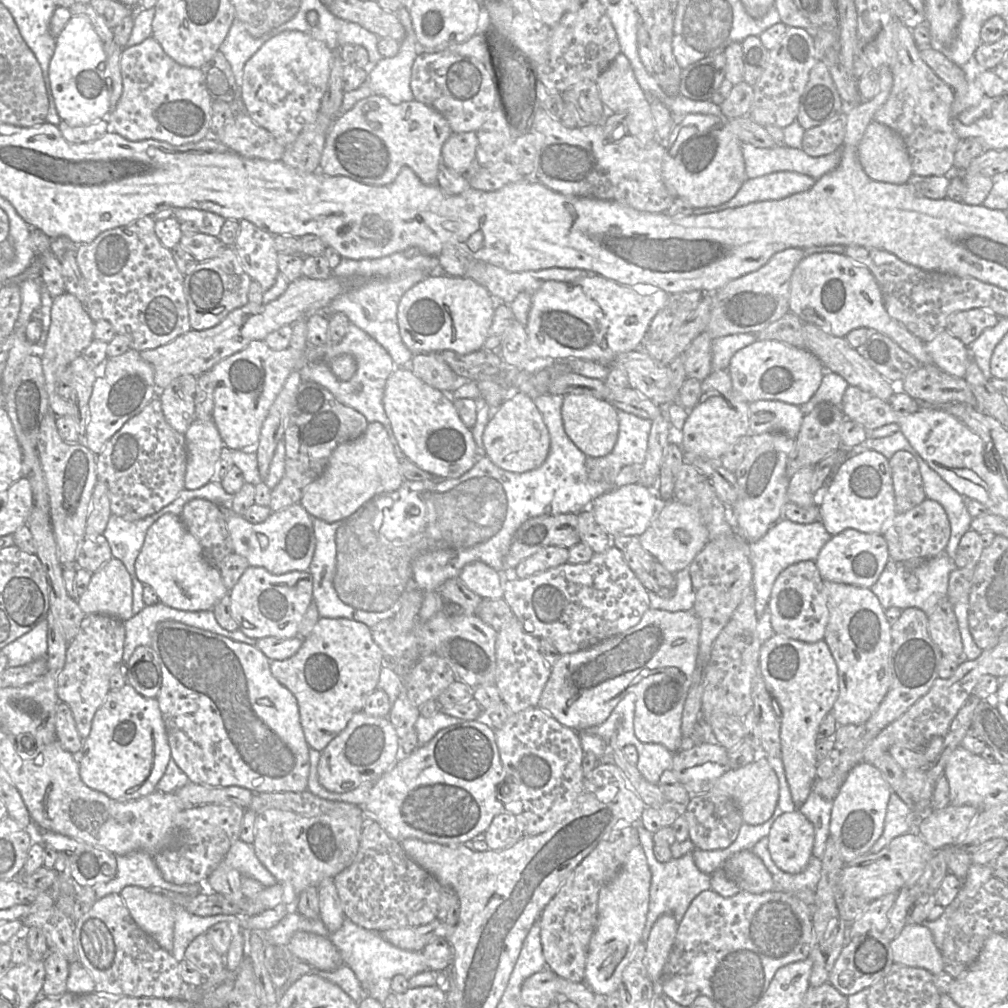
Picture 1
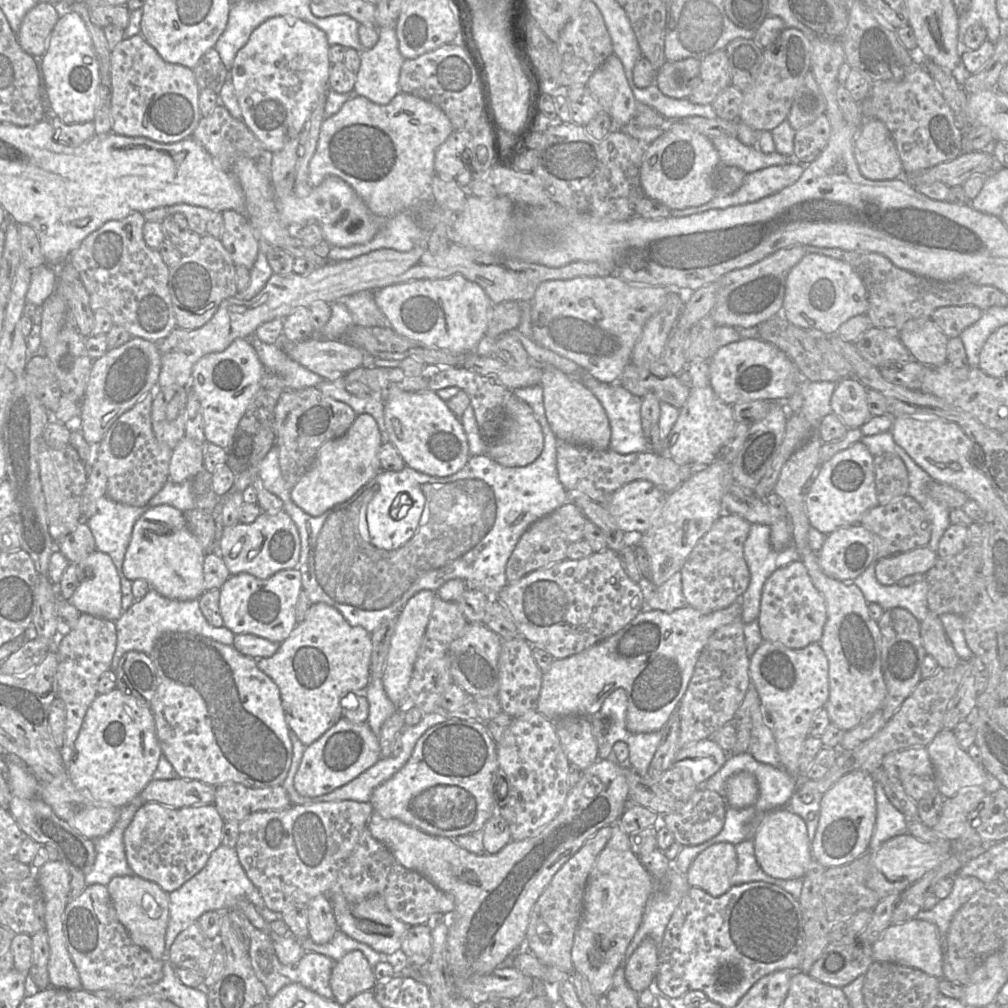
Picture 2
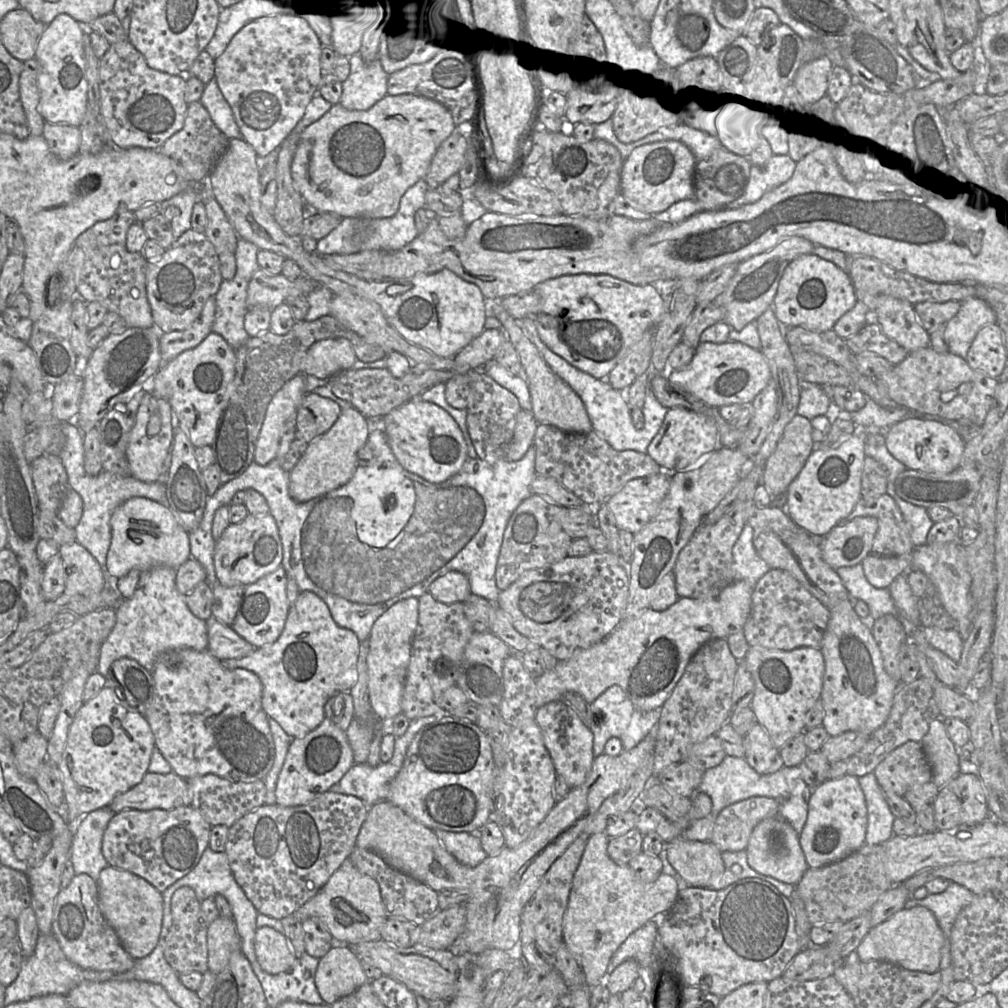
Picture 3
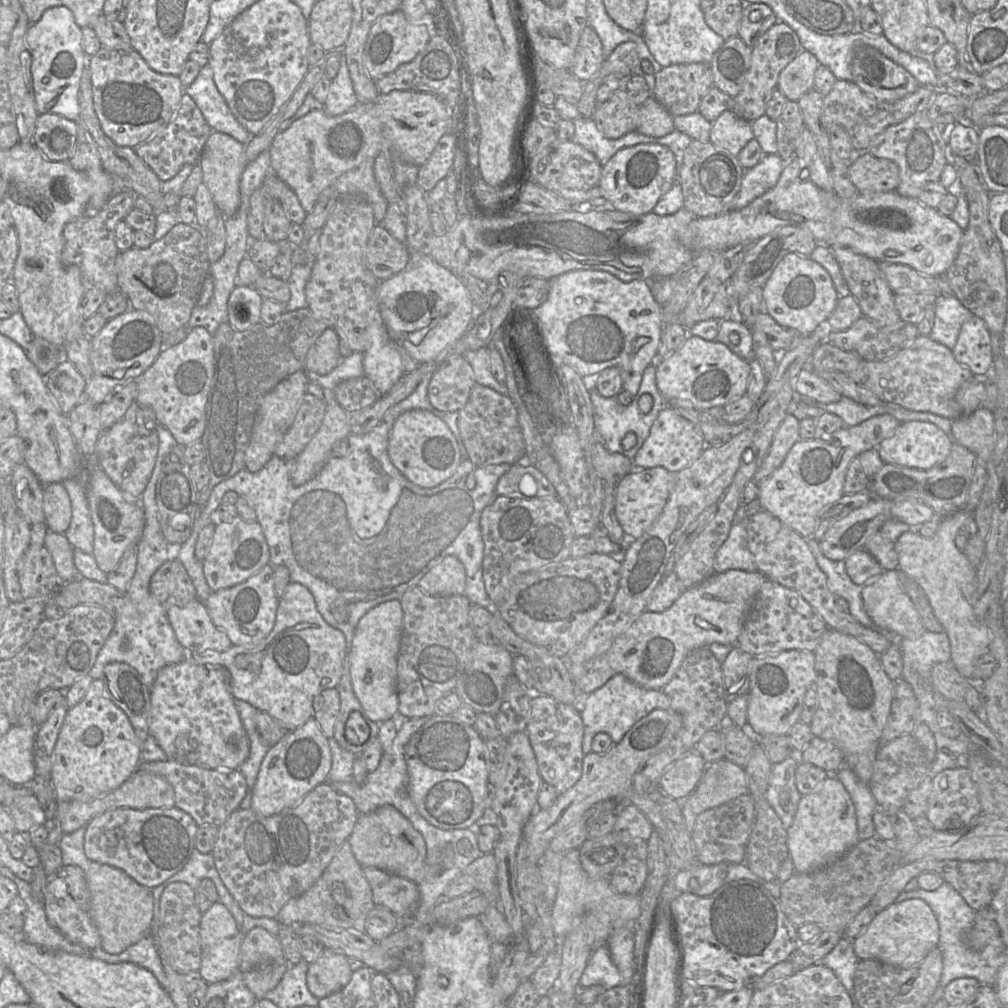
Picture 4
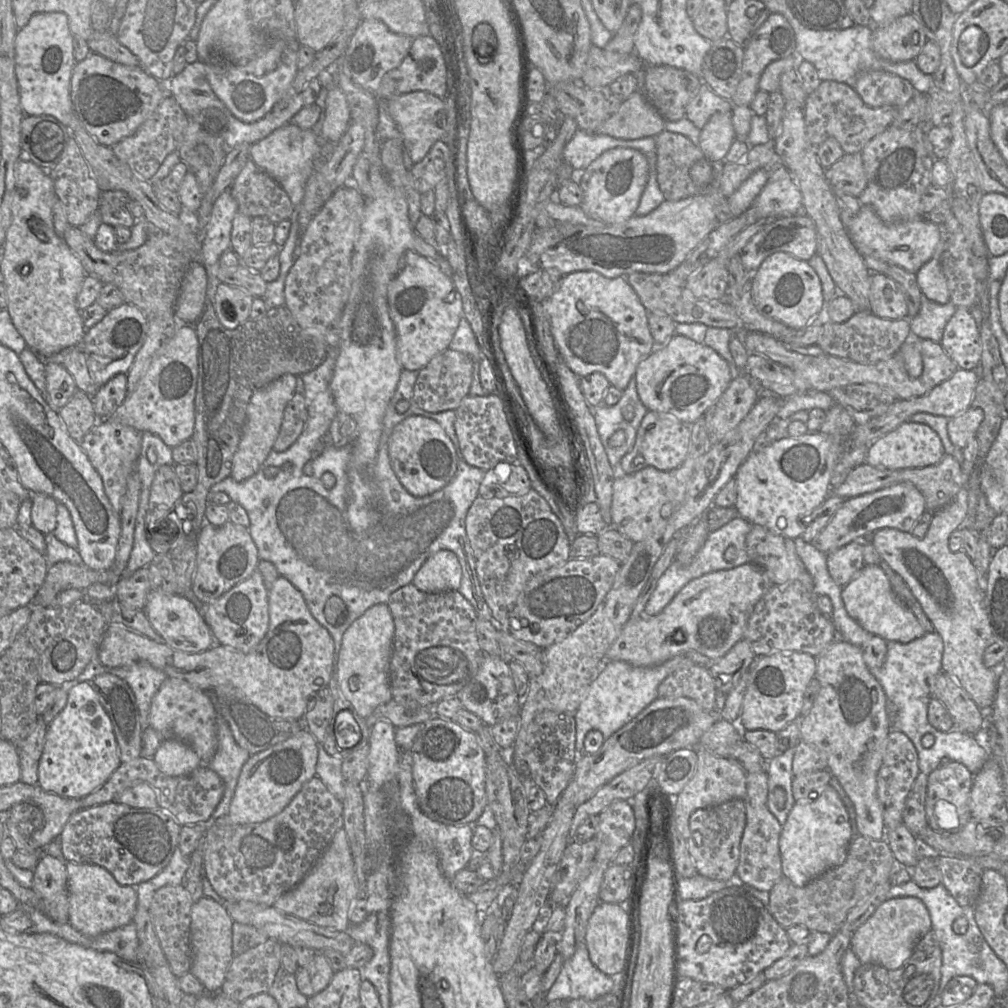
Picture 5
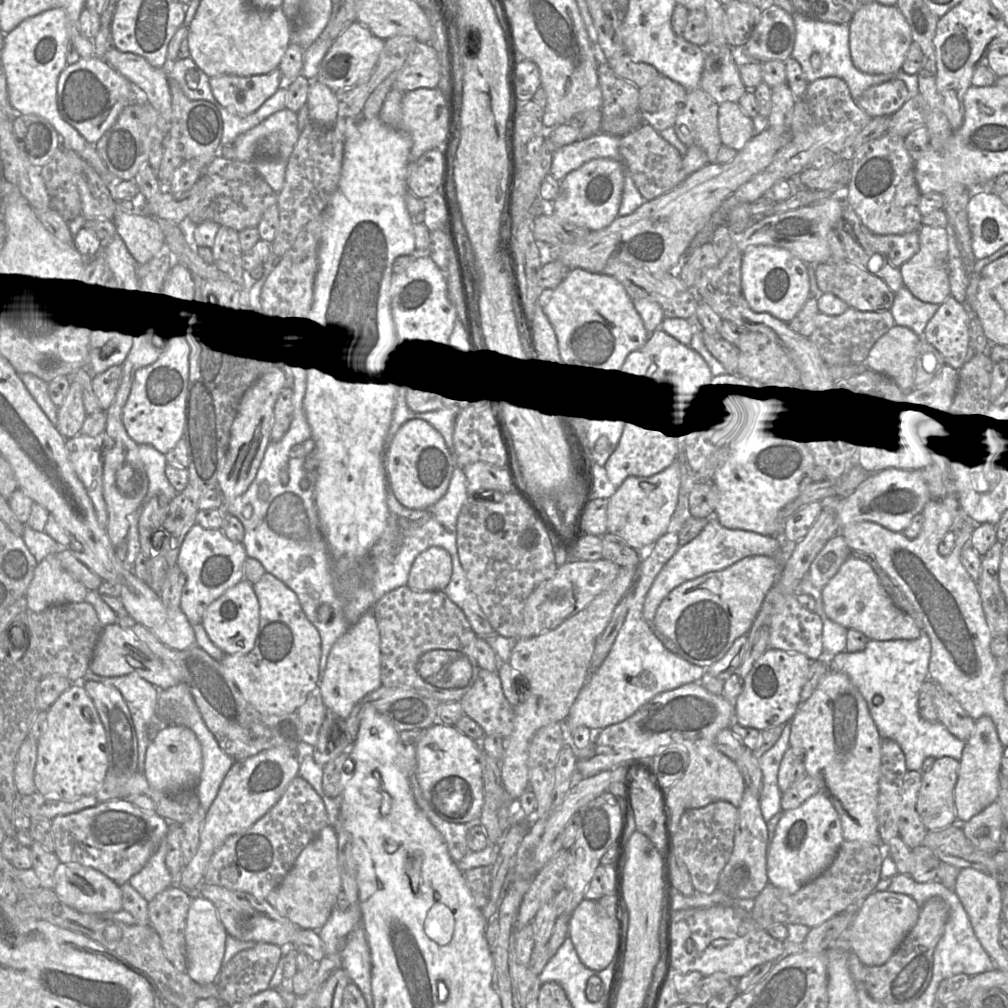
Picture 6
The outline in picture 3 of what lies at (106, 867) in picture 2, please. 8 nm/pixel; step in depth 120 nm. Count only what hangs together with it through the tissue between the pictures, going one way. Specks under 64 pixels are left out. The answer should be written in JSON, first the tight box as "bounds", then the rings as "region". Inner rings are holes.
{"bounds":[69,807,116,881],"region":[[[108,807],[92,811],[74,827],[69,861],[76,874],[87,874],[95,881],[108,863],[102,854],[105,829],[116,813]]]}

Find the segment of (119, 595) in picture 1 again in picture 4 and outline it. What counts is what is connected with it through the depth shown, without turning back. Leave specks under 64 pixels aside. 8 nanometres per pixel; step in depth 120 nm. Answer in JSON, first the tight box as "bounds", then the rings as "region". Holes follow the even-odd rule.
{"bounds":[44,533,79,584],"region":[[[46,533],[44,547],[50,552],[61,584],[73,581],[79,575],[74,564],[74,547],[63,534]]]}

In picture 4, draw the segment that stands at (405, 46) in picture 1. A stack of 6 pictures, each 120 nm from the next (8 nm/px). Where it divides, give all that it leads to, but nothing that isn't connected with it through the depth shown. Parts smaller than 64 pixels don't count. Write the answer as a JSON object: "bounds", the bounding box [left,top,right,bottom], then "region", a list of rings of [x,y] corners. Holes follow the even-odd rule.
{"bounds":[322,58,358,116],"region":[[[345,58],[341,59],[340,68],[331,80],[325,103],[322,105],[329,116],[338,116],[356,107],[358,99],[353,89]]]}

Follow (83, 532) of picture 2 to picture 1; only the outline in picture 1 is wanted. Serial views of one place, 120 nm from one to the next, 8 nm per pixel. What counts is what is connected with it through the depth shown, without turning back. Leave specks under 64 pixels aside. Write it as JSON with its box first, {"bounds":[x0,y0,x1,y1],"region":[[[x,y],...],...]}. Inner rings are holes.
{"bounds":[75,535,112,573],"region":[[[103,535],[85,536],[77,550],[75,565],[93,573],[112,557],[109,543]]]}

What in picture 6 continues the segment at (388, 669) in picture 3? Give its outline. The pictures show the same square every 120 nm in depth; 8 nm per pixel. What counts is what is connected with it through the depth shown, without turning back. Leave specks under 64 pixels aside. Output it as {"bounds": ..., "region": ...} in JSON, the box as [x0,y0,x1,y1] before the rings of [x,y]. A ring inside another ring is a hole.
{"bounds":[319,611,382,719],"region":[[[369,611],[333,645],[319,688],[327,711],[346,719],[357,704],[382,685],[380,632],[374,614]]]}

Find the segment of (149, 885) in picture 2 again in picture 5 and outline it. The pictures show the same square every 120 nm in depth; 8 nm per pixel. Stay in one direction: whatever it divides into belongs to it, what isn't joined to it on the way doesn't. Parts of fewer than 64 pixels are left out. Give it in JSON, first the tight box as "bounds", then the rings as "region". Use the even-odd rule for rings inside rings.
{"bounds":[66,863,138,937],"region":[[[66,863],[69,923],[86,936],[96,937],[133,921],[138,897],[136,888],[120,885],[105,868],[95,864]]]}

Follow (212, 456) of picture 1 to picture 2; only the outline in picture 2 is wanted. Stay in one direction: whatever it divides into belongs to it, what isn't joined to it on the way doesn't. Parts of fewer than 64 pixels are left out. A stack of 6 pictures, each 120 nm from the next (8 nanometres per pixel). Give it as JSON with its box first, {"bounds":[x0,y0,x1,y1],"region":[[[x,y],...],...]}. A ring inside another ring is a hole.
{"bounds":[168,437,206,483],"region":[[[184,437],[173,449],[169,463],[168,480],[173,483],[183,483],[193,478],[204,469],[203,455],[206,443],[197,443]]]}

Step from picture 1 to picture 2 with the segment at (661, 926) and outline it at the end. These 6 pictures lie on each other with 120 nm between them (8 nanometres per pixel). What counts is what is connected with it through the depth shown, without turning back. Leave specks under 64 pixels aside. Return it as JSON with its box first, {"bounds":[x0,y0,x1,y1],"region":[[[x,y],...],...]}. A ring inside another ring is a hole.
{"bounds":[625,937,658,993],"region":[[[647,937],[626,962],[625,979],[628,985],[638,993],[648,988],[655,980],[658,950],[657,943]]]}

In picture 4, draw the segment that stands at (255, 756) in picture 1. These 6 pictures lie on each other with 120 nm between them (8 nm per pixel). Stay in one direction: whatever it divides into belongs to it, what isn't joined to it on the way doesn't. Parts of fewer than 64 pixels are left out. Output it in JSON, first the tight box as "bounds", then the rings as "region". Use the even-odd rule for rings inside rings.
{"bounds":[148,660,250,770],"region":[[[192,660],[161,668],[151,687],[148,733],[165,752],[167,759],[209,769],[239,770],[250,754],[250,740],[230,690],[230,674],[223,666],[200,665]]]}

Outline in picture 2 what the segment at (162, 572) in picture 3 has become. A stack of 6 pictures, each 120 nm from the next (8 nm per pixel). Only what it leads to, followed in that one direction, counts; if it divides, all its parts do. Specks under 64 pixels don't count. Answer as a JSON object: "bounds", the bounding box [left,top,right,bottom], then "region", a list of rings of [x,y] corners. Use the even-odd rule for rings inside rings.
{"bounds":[110,588,235,671],"region":[[[153,588],[140,600],[122,612],[115,621],[117,631],[116,649],[110,669],[115,671],[121,657],[128,651],[135,650],[150,654],[156,640],[166,632],[188,632],[202,635],[223,644],[232,645],[235,634],[228,628],[209,624],[199,608],[198,600],[174,600],[159,594]]]}

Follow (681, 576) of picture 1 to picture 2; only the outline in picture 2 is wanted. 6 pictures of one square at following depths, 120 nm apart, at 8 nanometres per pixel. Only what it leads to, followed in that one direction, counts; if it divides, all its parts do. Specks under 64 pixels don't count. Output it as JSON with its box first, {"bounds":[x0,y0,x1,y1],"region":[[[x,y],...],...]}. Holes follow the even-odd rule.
{"bounds":[638,572,688,613],"region":[[[680,572],[675,573],[657,587],[652,585],[649,580],[644,580],[643,577],[638,584],[643,589],[645,604],[649,609],[669,613],[688,605],[682,592]]]}

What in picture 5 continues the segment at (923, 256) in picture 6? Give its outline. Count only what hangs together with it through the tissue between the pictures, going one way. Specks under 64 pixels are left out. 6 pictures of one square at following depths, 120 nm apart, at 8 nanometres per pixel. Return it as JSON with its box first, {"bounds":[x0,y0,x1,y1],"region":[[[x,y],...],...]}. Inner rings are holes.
{"bounds":[915,230,950,304],"region":[[[943,230],[943,239],[939,242],[934,255],[915,274],[922,294],[938,304],[947,304],[950,301],[947,282],[941,267],[941,255],[946,247],[946,236]]]}

